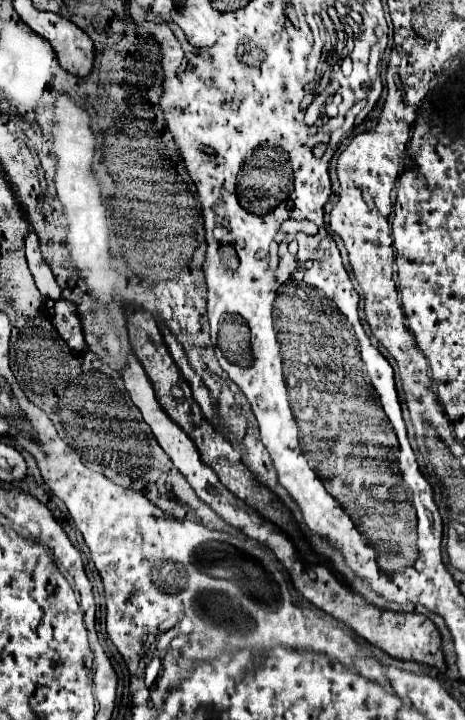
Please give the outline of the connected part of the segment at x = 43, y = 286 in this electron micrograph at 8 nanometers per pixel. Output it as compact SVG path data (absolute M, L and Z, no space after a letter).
M30 233L26 237L26 259L28 259L28 267L30 267L32 275L34 275L38 291L44 297L50 297L54 301L60 299L60 287L58 287L48 263L44 261L44 257L40 253L40 243L38 243L36 233Z

